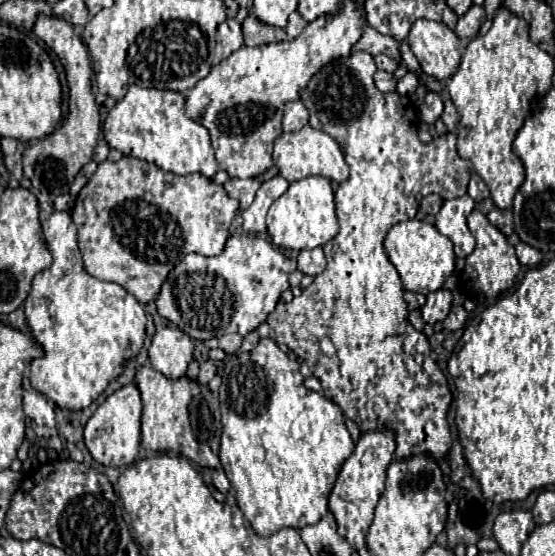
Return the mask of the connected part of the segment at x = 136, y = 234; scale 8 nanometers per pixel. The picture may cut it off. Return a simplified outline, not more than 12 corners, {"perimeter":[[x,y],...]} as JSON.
{"perimeter":[[99,163],[71,217],[85,271],[137,301],[237,213],[201,173]]}

